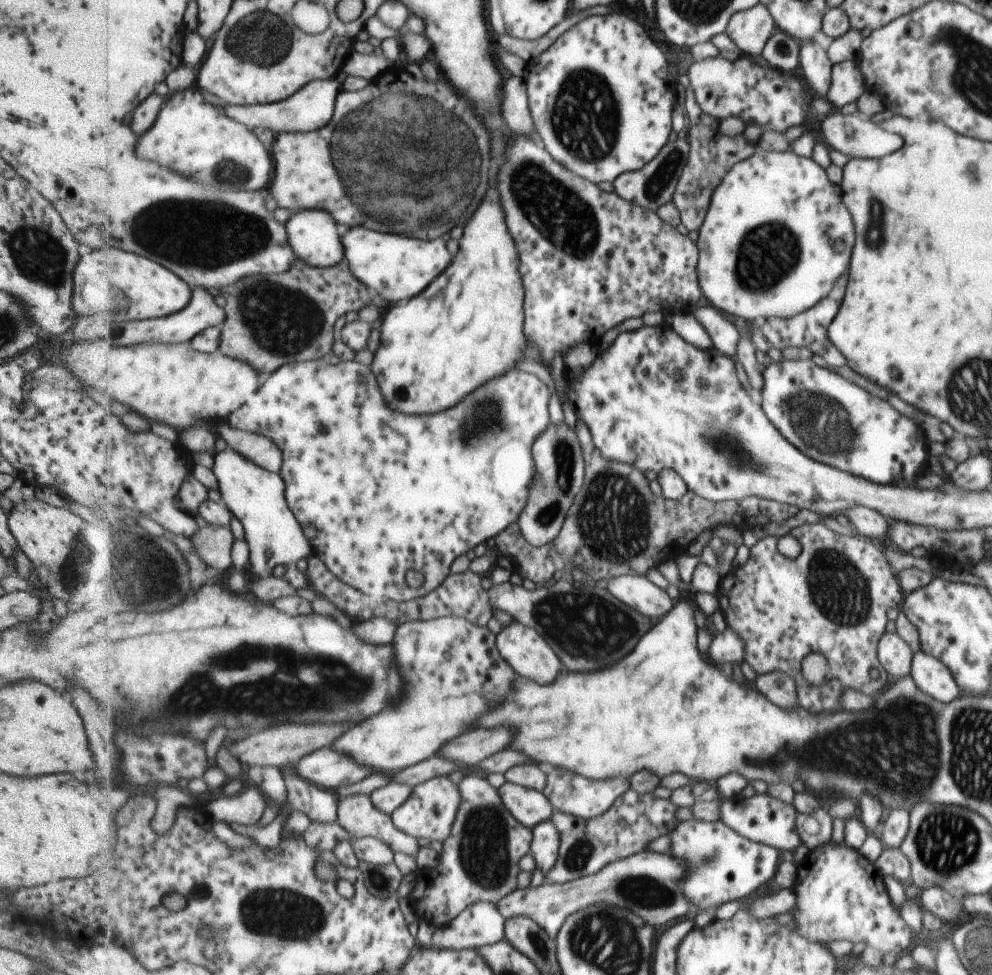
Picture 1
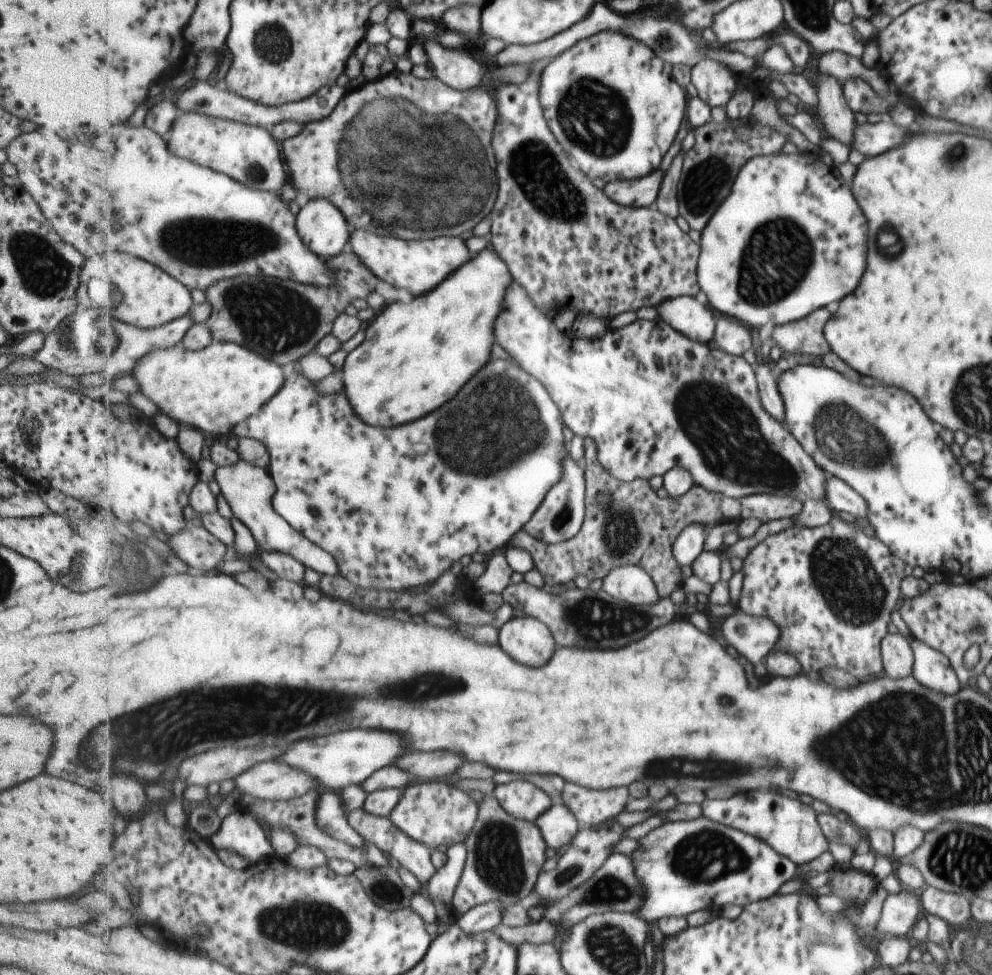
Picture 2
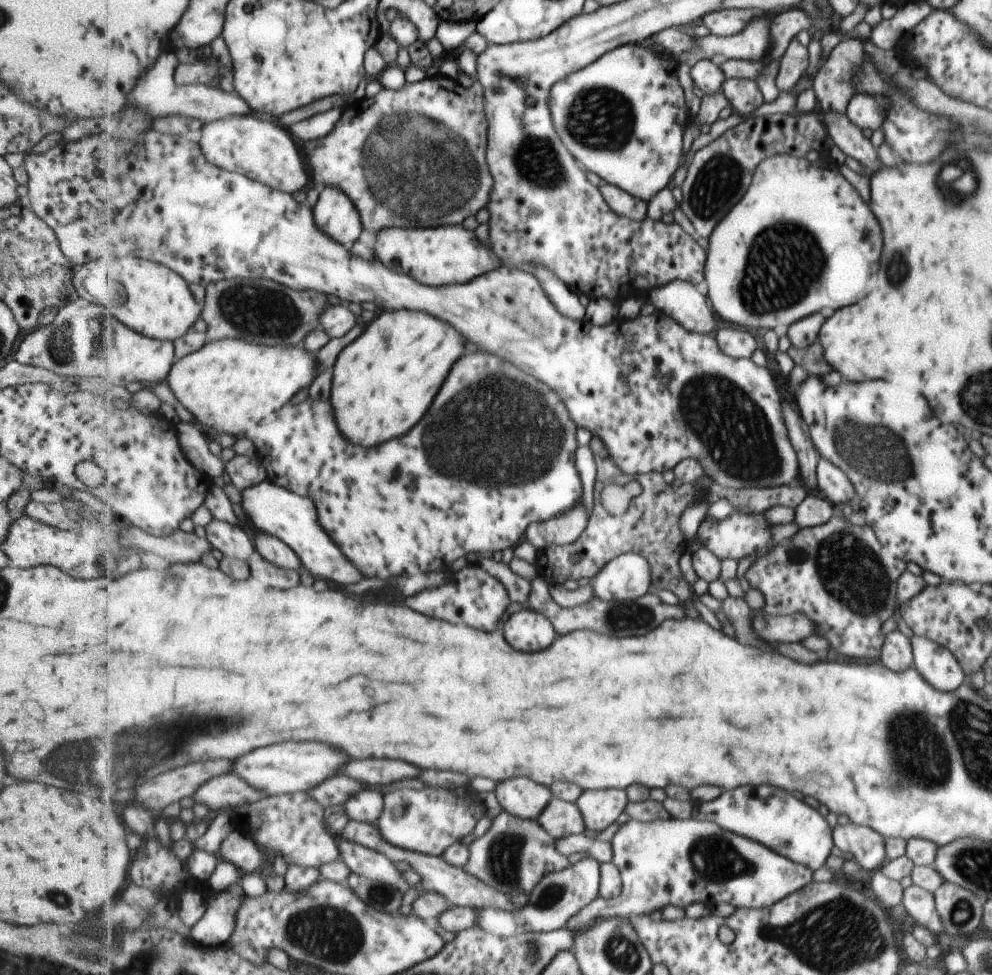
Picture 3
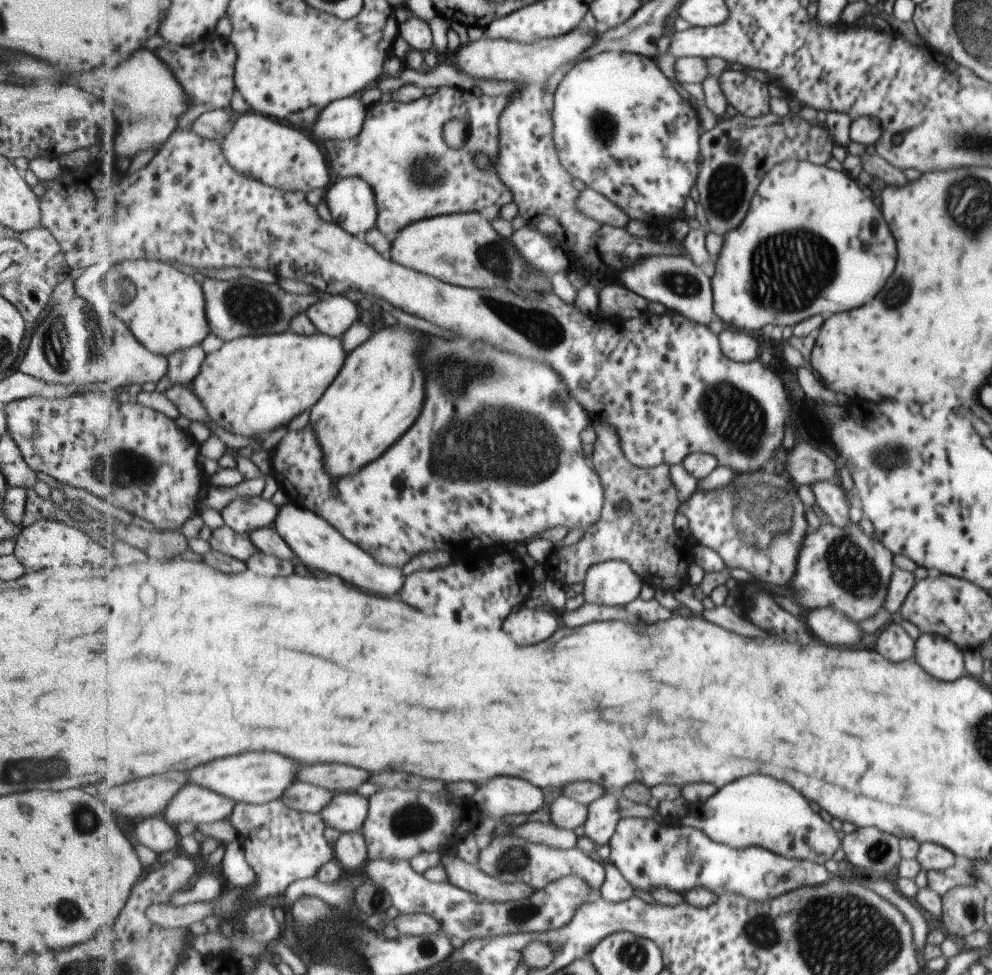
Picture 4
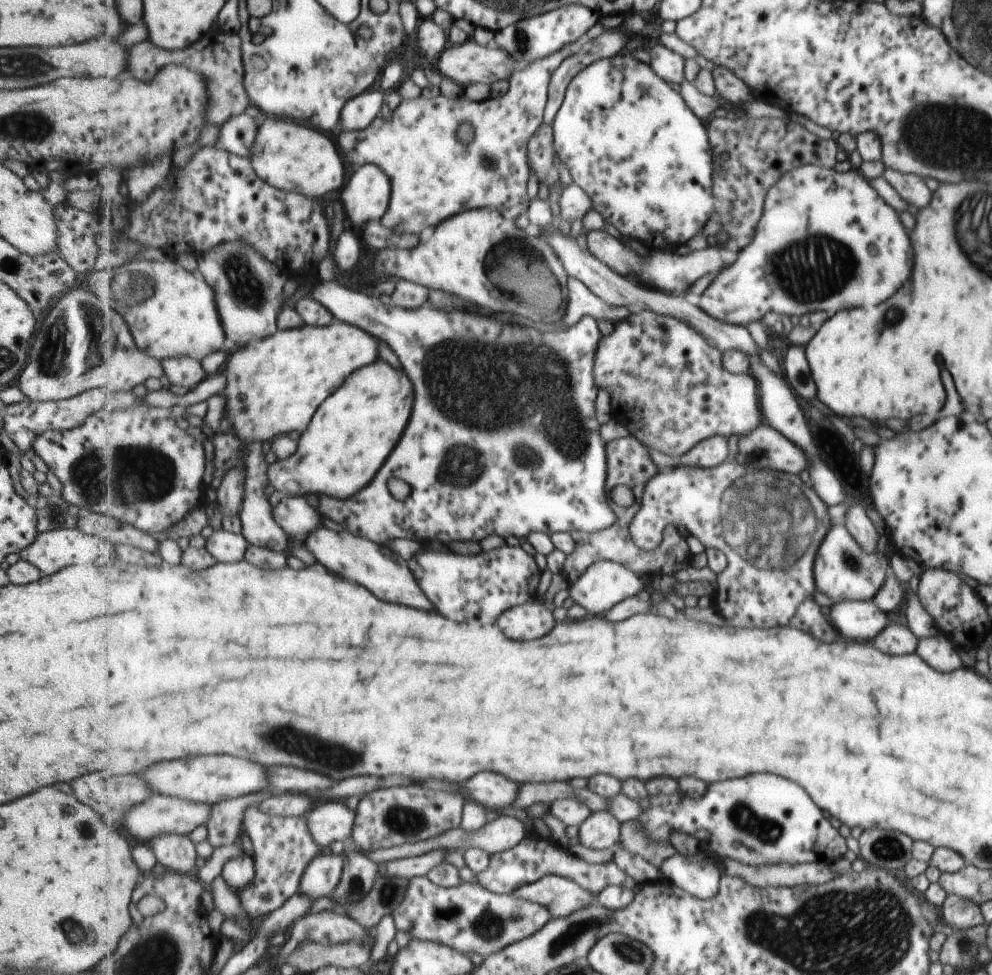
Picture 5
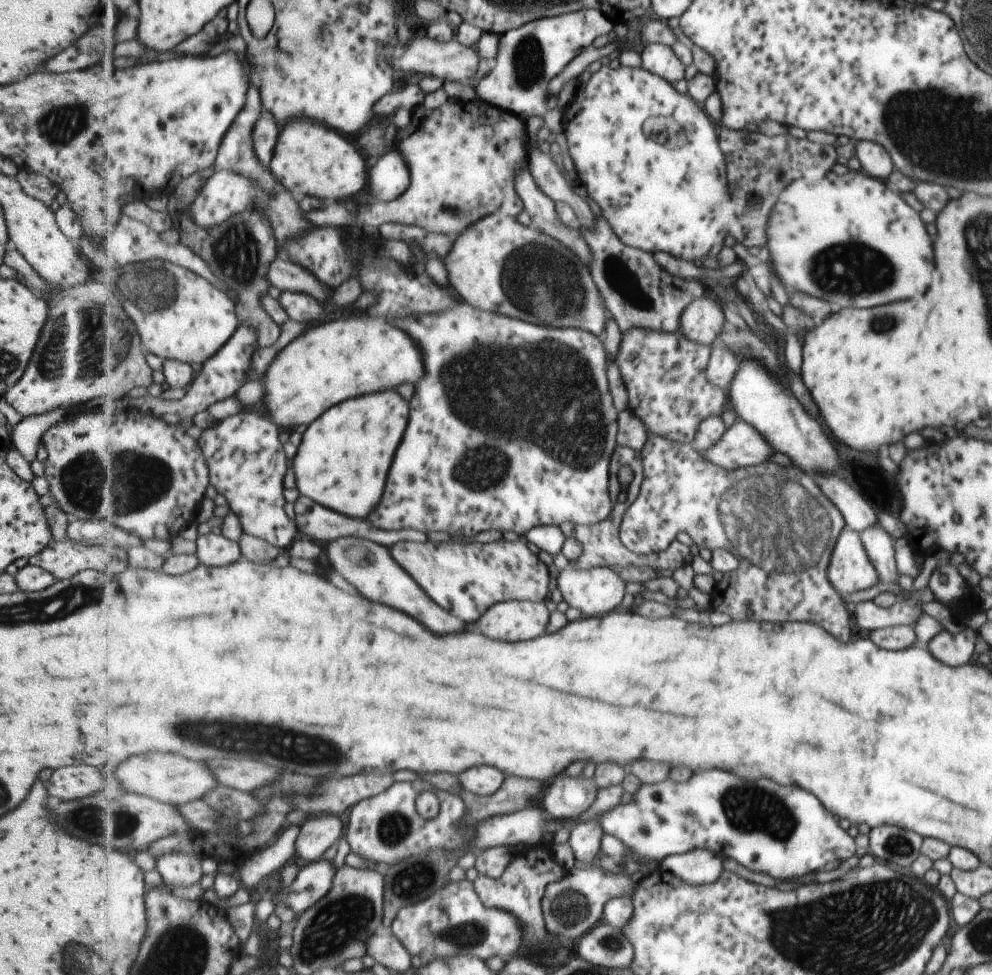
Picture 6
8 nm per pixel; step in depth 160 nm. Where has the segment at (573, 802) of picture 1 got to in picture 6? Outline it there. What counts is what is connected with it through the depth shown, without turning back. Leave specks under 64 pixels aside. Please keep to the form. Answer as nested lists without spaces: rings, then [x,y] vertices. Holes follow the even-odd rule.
[[[591,819],[590,821],[579,823],[572,831],[569,844],[575,854],[575,858],[590,866],[591,862],[597,858],[602,850],[602,840],[607,833],[603,825]]]

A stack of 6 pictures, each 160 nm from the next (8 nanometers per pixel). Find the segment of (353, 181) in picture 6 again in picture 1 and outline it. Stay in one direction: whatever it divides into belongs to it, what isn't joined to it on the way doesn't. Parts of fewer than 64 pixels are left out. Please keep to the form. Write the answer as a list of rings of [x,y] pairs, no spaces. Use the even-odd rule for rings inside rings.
[[[197,87],[175,92],[163,106],[157,124],[138,138],[136,146],[140,159],[159,162],[187,178],[219,188],[241,188],[243,168],[243,188],[259,191],[269,184],[275,168],[269,149],[253,130],[207,102]]]

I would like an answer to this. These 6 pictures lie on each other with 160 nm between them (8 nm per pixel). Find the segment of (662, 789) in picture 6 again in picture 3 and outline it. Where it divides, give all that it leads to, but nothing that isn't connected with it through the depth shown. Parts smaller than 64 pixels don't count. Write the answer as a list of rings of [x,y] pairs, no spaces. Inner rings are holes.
[[[745,786],[739,790],[729,790],[714,801],[696,804],[692,817],[698,821],[716,822],[726,831],[763,843],[772,851],[811,870],[821,868],[829,856],[829,850],[833,848],[832,834],[829,834],[825,817],[805,802],[771,786]]]

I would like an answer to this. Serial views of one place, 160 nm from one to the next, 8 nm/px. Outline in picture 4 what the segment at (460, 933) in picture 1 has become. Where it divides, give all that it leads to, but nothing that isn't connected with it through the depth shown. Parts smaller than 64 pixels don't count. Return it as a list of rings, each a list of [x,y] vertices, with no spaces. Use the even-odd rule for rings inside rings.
[[[652,817],[622,818],[614,836],[611,837],[609,846],[610,861],[618,866],[618,869],[635,890],[643,890],[649,894],[655,889],[669,889],[685,896],[692,889],[705,887],[719,897],[727,892],[737,896],[743,895],[754,901],[767,902],[799,887],[822,885],[825,881],[831,880],[831,876],[825,872],[823,865],[800,861],[799,859],[783,858],[783,855],[771,854],[765,848],[735,850],[728,844],[715,842],[701,829],[683,824],[680,826],[661,824],[661,821],[654,820]]]

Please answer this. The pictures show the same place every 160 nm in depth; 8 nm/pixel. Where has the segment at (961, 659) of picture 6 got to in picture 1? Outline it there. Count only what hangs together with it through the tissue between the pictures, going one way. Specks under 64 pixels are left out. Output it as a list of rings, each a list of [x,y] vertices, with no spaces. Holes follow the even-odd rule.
[[[917,651],[912,656],[909,676],[923,694],[937,702],[951,702],[961,694],[949,669],[936,658]]]

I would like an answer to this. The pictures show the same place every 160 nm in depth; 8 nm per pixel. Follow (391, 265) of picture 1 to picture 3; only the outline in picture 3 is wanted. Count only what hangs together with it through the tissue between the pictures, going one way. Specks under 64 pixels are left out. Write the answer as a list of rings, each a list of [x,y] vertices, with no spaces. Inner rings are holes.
[[[453,225],[448,227],[435,227],[431,230],[425,228],[388,228],[376,235],[377,242],[374,246],[376,258],[391,270],[411,274],[419,278],[419,282],[427,282],[427,286],[443,286],[443,260],[445,260],[445,284],[465,284],[481,274],[489,273],[495,268],[491,258],[492,250],[488,236],[485,242],[479,242],[475,232],[465,230],[463,226]]]

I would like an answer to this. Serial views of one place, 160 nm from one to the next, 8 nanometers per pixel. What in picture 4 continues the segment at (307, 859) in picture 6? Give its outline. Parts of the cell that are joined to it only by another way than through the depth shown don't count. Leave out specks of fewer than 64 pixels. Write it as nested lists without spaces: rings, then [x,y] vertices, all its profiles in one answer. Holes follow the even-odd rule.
[[[336,793],[331,804],[323,809],[321,816],[327,826],[337,828],[342,833],[361,831],[367,820],[370,800],[357,793]]]

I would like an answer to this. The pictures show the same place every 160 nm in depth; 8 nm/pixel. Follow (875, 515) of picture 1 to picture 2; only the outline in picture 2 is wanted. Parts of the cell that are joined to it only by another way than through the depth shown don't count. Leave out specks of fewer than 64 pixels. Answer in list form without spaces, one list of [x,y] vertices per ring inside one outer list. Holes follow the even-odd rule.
[[[833,475],[826,476],[825,504],[829,510],[835,510],[848,519],[863,519],[868,510],[865,501],[842,480]]]

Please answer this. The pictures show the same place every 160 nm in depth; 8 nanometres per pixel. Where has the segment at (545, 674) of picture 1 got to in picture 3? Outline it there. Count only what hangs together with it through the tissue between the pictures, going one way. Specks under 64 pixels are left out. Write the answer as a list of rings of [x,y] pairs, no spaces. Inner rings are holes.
[[[521,609],[507,618],[505,638],[521,652],[539,652],[557,640],[554,623],[535,609]]]

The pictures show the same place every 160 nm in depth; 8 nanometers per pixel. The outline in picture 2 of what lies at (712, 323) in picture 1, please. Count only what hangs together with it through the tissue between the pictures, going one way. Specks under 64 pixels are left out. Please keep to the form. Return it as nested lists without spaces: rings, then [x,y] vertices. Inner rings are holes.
[[[721,316],[716,320],[716,336],[714,345],[729,354],[741,356],[751,349],[751,332],[741,321],[729,316]]]

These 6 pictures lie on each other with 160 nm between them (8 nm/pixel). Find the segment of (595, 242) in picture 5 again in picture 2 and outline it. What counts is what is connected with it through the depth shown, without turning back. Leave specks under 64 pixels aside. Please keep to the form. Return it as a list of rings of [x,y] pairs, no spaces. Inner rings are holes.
[[[687,296],[663,301],[657,314],[675,330],[700,343],[714,343],[716,320],[705,300]]]

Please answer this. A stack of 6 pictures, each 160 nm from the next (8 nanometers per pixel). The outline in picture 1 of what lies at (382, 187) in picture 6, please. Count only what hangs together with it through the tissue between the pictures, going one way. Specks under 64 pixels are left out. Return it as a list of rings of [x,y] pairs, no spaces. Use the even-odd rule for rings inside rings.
[[[319,208],[294,213],[286,229],[294,254],[309,266],[329,268],[345,257],[337,222],[329,211]]]

